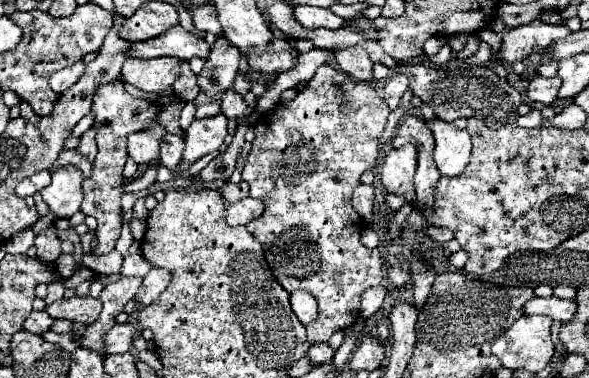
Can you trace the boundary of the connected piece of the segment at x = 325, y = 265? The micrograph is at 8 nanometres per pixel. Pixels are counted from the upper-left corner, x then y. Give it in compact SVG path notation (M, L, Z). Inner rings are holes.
M320 66L308 86L300 90L292 102L272 106L254 126L256 136L242 170L242 180L248 182L250 196L264 202L264 214L246 224L246 230L262 244L266 262L286 292L306 290L316 298L320 310L317 320L306 327L310 344L328 342L332 332L352 326L360 316L362 292L386 280L380 252L366 248L360 240L364 222L352 208L350 196L360 184L362 172L372 168L378 158L380 136L386 128L388 114L388 104L372 86L354 82L330 66ZM334 78L338 78L338 86L346 86L346 100L334 94Z

